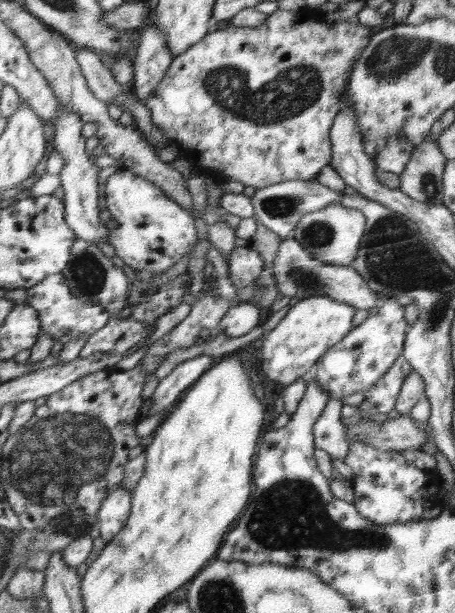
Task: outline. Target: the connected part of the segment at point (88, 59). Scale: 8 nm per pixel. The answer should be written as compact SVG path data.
M77 49L77 58L84 78L93 94L107 104L121 92L121 85L111 76L109 68L103 65L100 54L93 49Z

